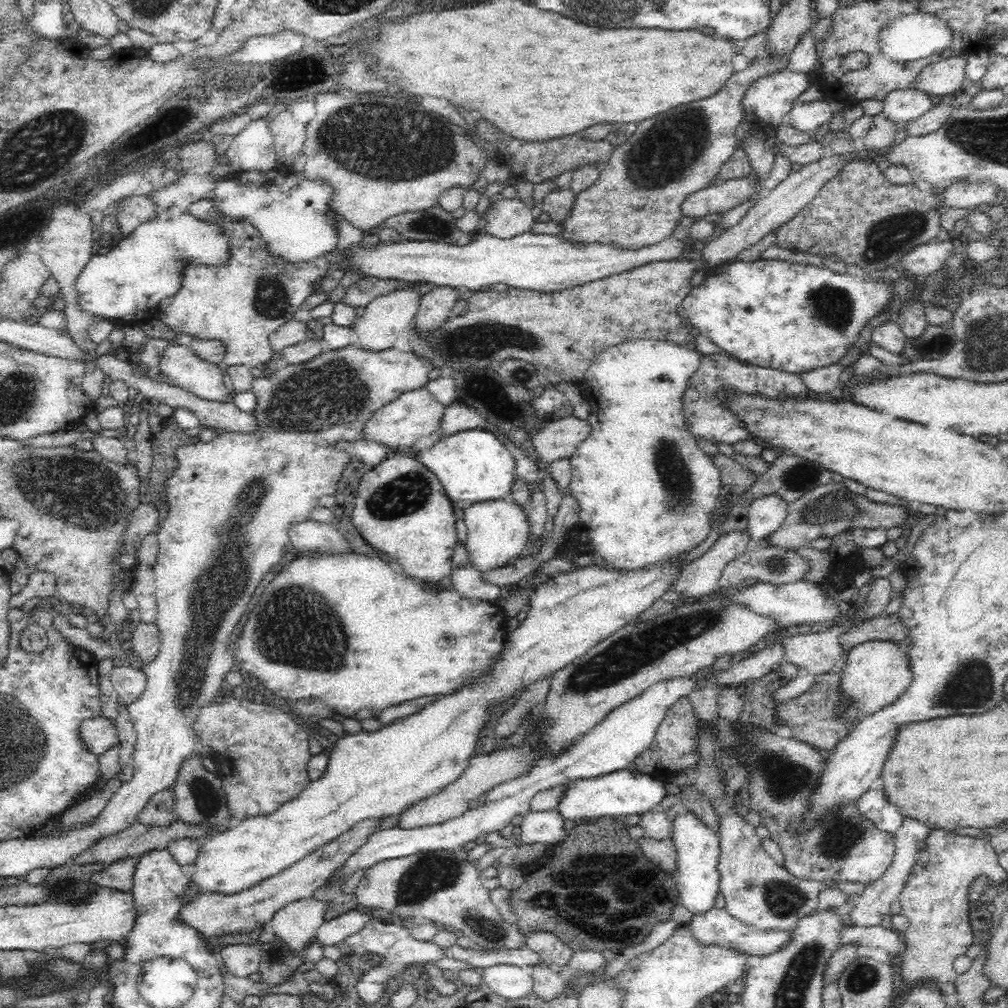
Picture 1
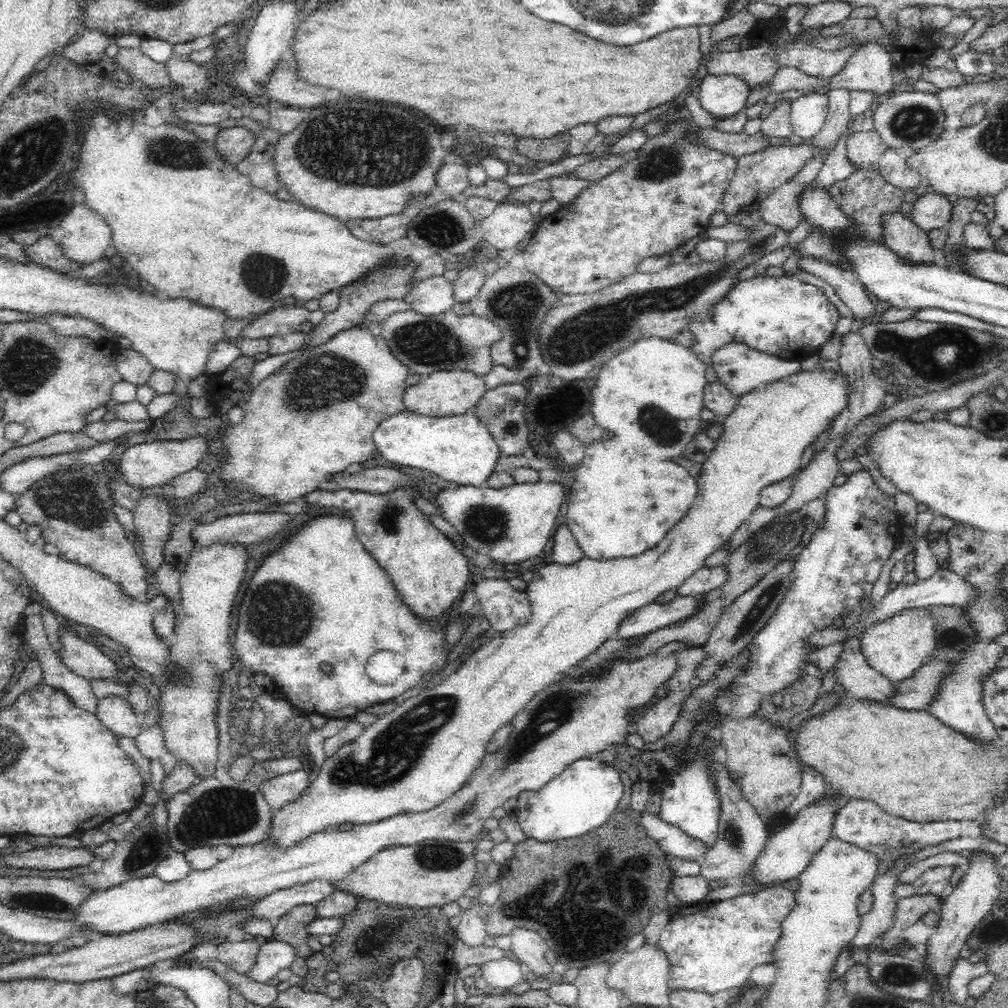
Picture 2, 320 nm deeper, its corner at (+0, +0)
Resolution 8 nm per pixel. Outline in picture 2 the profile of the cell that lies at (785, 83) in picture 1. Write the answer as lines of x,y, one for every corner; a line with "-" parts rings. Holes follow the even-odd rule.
706,74
699,84
697,98
704,110
723,119
746,110
752,89
747,80
733,74

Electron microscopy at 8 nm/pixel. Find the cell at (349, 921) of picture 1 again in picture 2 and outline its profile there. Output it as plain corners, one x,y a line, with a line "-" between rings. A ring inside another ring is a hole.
260,940
260,950
254,968
246,976
269,983
283,968
296,960
296,950
289,944
274,940

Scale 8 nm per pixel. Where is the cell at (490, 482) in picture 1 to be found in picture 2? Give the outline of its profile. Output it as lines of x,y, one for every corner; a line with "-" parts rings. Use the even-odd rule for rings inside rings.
403,410
400,414
380,422
372,433
372,441
376,445
376,453
384,460
400,467
426,470
460,487
486,486
502,455
488,429
475,414
467,413
446,418
428,418

